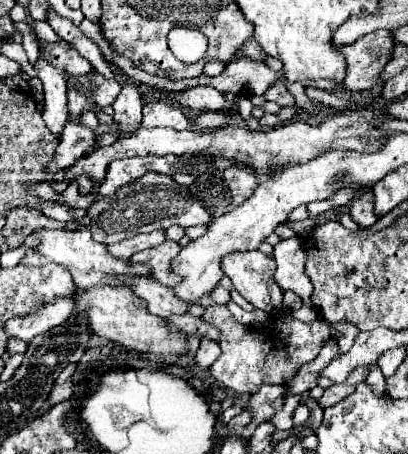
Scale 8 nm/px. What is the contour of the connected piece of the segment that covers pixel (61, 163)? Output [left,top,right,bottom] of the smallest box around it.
[47,121,97,181]

